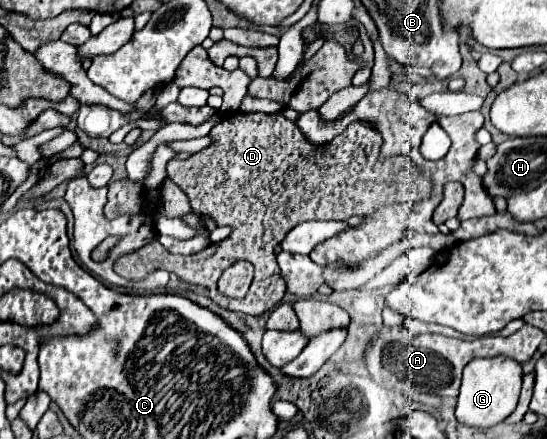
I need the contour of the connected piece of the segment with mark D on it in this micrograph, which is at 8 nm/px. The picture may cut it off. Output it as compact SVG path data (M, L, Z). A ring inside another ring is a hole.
M227 113L209 133L211 145L191 155L189 159L171 159L167 163L167 175L185 191L191 201L193 213L207 215L215 221L217 227L231 227L231 235L219 243L211 243L203 251L195 255L173 255L155 239L149 245L125 253L115 261L115 271L125 279L143 279L149 271L161 267L171 273L177 273L183 281L205 285L209 289L209 297L227 307L231 311L243 311L249 315L261 315L265 311L275 309L286 292L286 283L280 275L275 247L285 239L285 235L299 223L310 220L342 220L346 221L353 215L369 217L385 205L415 201L429 193L429 183L423 185L417 167L411 165L407 157L387 157L381 159L383 137L381 131L367 121L353 121L349 127L331 139L327 145L311 145L305 135L299 131L295 121L289 121L281 113ZM237 259L247 259L255 267L255 277L249 291L243 299L231 299L217 291L217 281L225 267L229 267Z

